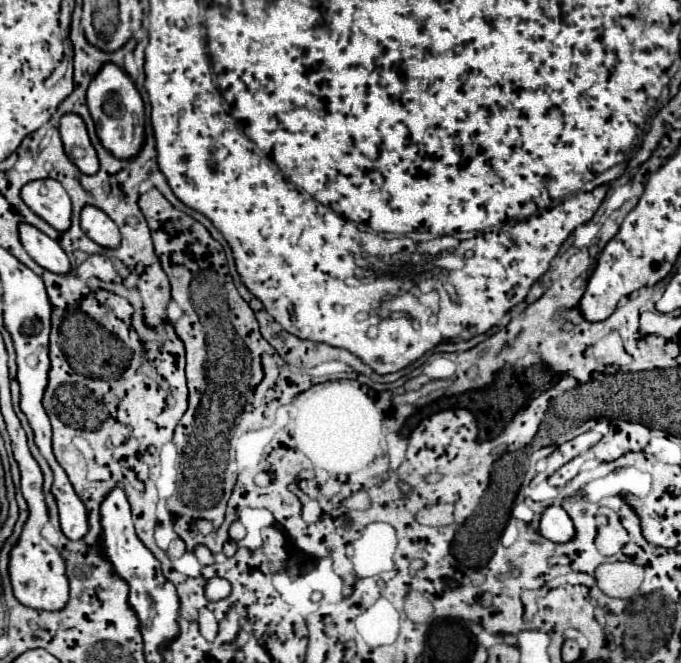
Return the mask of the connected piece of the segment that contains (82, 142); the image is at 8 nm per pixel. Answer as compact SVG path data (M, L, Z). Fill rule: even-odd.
M64 114L60 118L60 136L64 142L64 150L68 158L84 172L84 174L96 174L98 172L98 156L94 146L90 144L88 130L84 120L78 114Z

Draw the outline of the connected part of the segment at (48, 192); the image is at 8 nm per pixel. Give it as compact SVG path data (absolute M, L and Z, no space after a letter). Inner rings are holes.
M44 178L44 180L28 182L22 188L20 196L32 212L36 212L58 232L70 228L72 204L70 204L70 196L66 194L64 186L58 180Z

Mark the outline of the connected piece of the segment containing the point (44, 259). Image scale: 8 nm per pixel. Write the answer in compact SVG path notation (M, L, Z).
M26 222L18 226L18 230L20 230L20 242L34 262L38 262L42 268L54 274L66 274L70 270L70 260L56 240L48 238L38 228Z

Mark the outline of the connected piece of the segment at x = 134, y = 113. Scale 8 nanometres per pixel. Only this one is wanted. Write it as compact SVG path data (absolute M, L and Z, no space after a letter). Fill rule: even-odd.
M114 62L102 64L102 70L98 70L90 82L86 102L96 124L96 134L104 148L122 160L136 156L144 142L144 102L130 76Z

